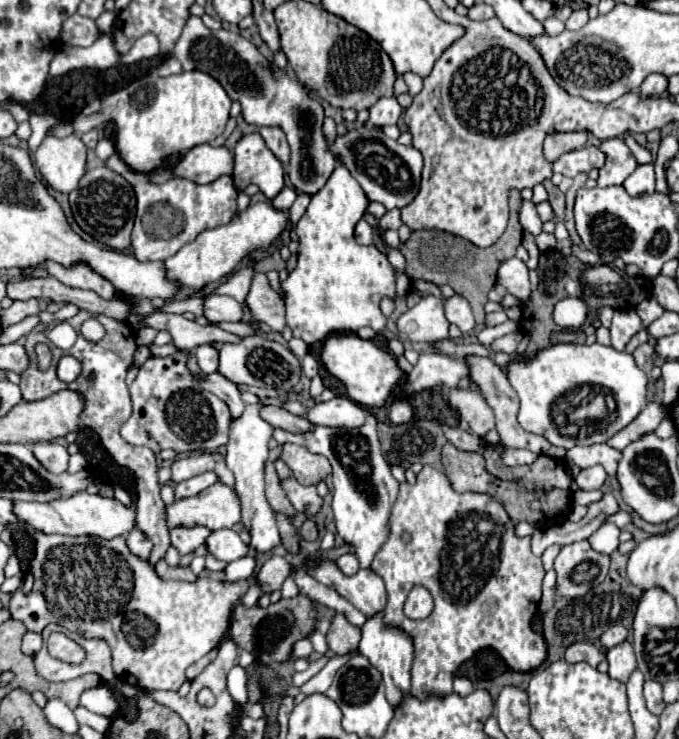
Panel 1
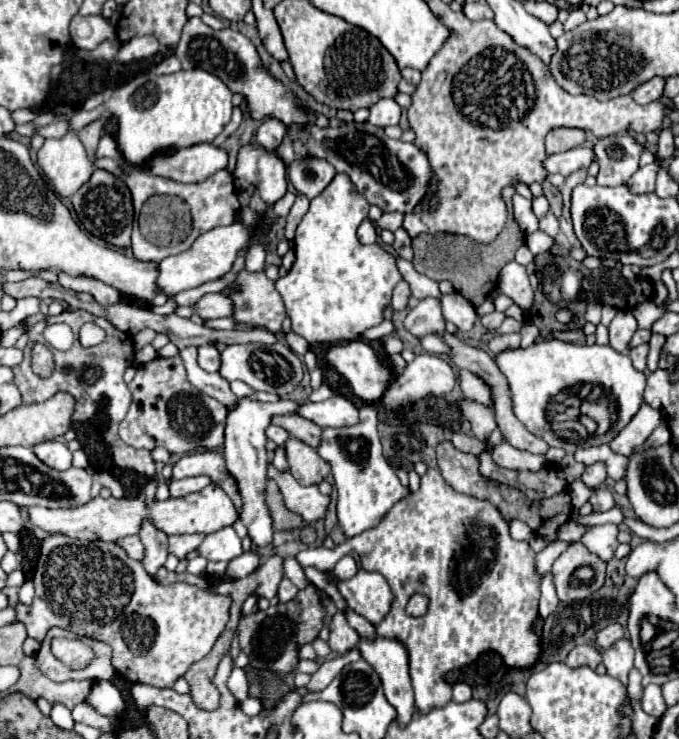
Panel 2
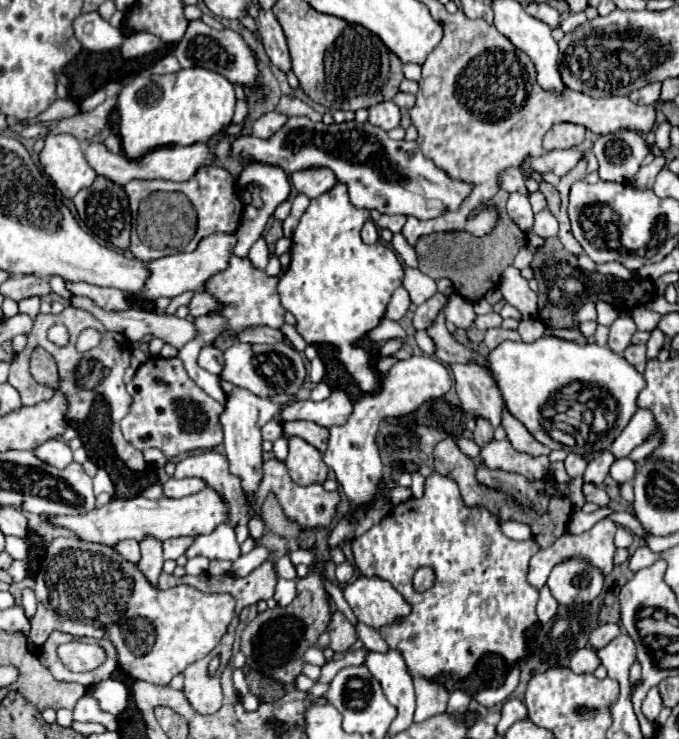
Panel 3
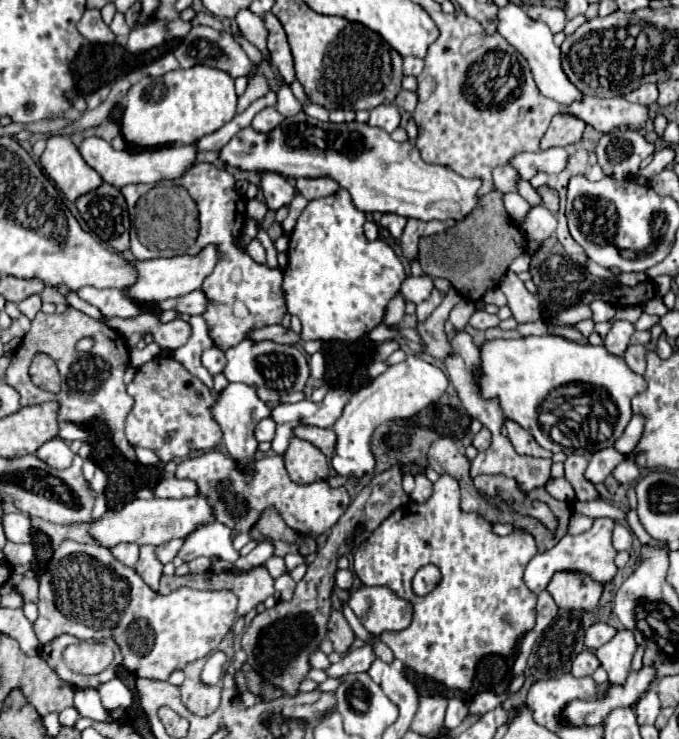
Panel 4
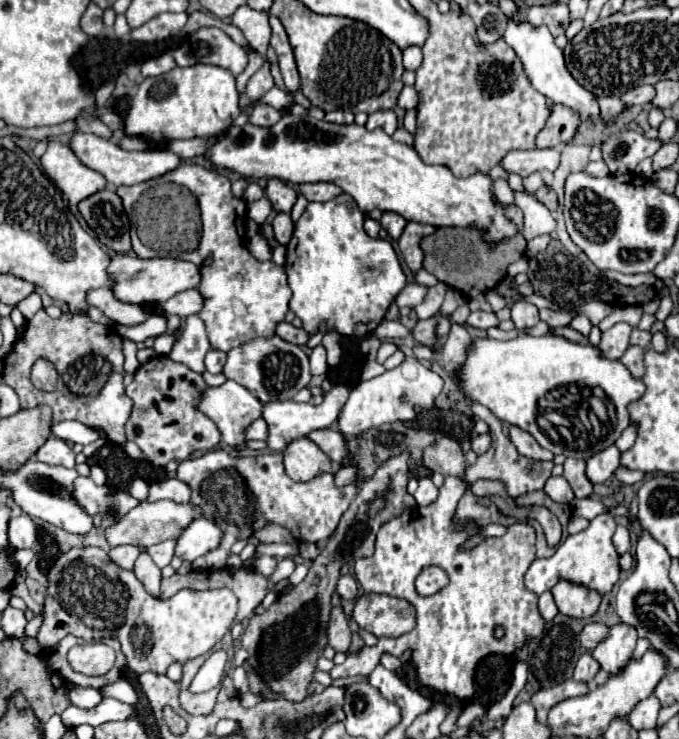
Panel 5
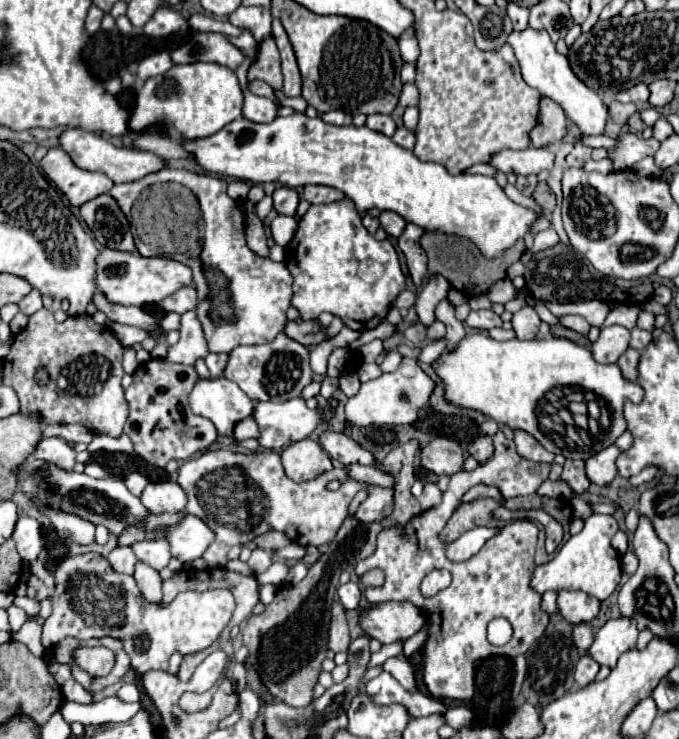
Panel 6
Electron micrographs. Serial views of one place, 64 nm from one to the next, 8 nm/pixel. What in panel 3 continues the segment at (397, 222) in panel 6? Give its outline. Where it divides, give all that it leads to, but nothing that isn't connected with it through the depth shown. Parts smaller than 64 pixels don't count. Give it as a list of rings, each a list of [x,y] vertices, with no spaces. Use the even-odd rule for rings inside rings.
[[[382,214],[382,218],[378,220],[378,226],[380,228],[388,228],[392,234],[398,234],[398,232],[402,232],[404,222],[406,222],[406,216],[388,216],[388,214]]]

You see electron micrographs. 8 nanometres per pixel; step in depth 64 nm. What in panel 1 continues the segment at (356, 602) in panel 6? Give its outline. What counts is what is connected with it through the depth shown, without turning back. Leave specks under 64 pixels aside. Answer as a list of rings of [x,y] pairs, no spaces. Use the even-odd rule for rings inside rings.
[[[344,554],[344,556],[340,556],[340,558],[336,560],[336,566],[338,566],[340,572],[346,574],[346,576],[356,574],[358,568],[360,568],[360,566],[358,566],[358,560],[356,560],[354,554]]]

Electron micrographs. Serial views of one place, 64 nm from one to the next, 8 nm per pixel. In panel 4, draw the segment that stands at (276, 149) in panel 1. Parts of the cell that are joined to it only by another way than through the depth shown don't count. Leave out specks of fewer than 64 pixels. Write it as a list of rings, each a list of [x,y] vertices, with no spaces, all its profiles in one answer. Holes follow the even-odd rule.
[[[264,108],[260,110],[254,120],[252,120],[252,128],[258,132],[270,132],[272,128],[276,128],[276,124],[280,124],[284,120],[284,116],[276,110],[276,108]]]

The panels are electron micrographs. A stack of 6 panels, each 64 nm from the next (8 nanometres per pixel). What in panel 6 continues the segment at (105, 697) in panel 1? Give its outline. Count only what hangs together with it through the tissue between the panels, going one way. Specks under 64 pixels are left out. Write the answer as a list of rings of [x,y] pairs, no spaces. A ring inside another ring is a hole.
[[[122,684],[118,690],[118,698],[124,702],[138,702],[140,700],[140,690],[136,684]]]

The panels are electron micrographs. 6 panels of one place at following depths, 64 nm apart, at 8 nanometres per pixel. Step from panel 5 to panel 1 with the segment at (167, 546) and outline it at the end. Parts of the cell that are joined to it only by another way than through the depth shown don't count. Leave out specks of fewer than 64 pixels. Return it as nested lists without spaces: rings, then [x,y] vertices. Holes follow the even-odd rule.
[[[176,528],[176,532],[170,532],[170,540],[178,554],[184,556],[194,552],[200,544],[204,544],[208,534],[208,528]]]

